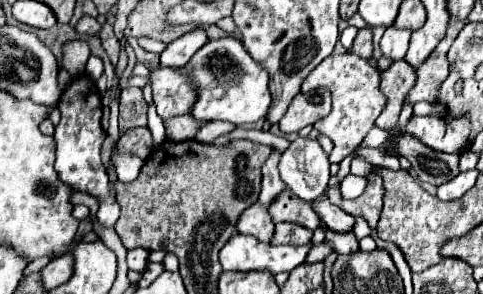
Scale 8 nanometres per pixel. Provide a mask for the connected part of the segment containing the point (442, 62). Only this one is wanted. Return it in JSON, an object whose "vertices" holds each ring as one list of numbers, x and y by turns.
{"vertices":[[451,17,449,27,447,27,447,37,435,47,435,51,431,53,431,57,427,57,427,61,423,61,417,67,417,83,411,89,411,93,407,95,405,103,417,103,417,101,435,101,437,93,439,93,439,85,447,79,449,75,449,61,447,61,447,51,451,47,451,43,455,41,455,37,459,35,459,31,463,29,463,21,459,21,457,17]]}

